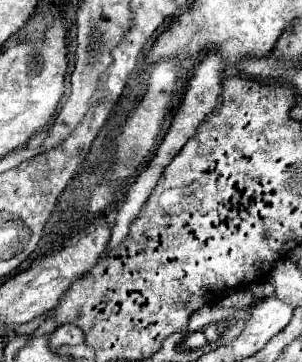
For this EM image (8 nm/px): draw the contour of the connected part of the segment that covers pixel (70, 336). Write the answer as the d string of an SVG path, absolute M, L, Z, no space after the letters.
M62 324L54 336L52 336L52 346L76 346L84 342L84 332L76 324Z

